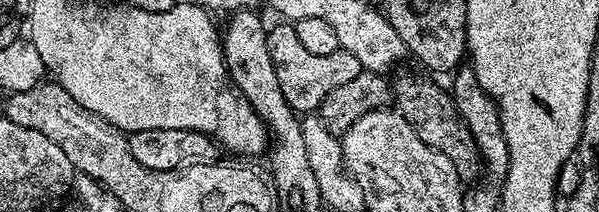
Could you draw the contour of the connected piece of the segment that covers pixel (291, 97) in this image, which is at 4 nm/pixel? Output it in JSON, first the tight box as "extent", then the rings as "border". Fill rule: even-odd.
{"extent":[267,23,362,115],"border":[[[280,23],[267,30],[270,63],[274,67],[274,75],[278,77],[278,87],[286,97],[286,103],[297,115],[308,115],[319,108],[324,96],[334,89],[342,87],[342,83],[350,83],[350,79],[358,79],[362,66],[354,55],[344,49],[335,49],[330,55],[314,55],[306,51],[302,43],[298,43],[295,28],[288,23]]]}

